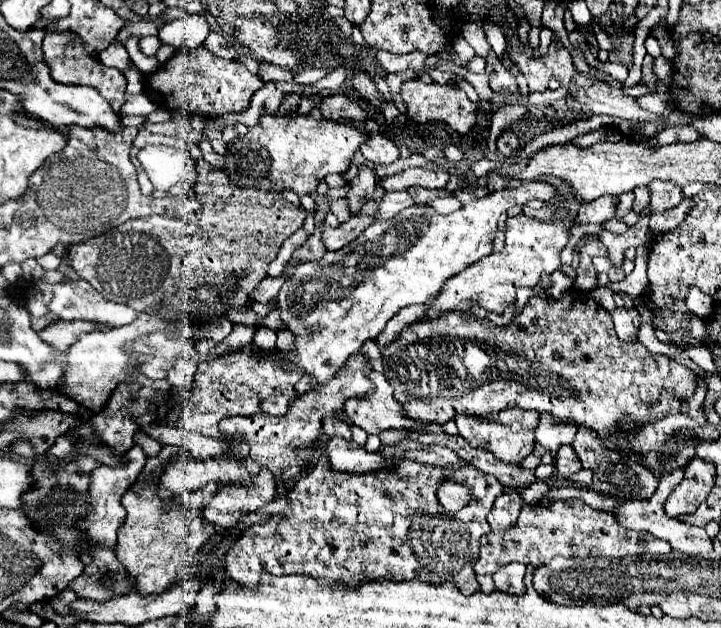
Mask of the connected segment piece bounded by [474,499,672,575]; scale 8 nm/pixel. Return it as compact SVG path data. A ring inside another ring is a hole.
M580 499L556 501L550 507L542 505L524 505L518 517L518 523L506 532L491 531L480 540L479 557L474 563L476 575L492 575L498 567L510 561L522 561L526 565L546 565L554 555L566 558L589 557L628 557L651 553L664 555L672 551L671 545L646 531L632 531L622 527L612 513L600 513ZM580 547L580 549L578 549Z

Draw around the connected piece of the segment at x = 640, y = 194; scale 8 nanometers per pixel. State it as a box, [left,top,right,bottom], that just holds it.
[634,187,650,213]

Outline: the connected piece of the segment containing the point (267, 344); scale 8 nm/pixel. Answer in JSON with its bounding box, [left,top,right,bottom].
[254,325,276,351]

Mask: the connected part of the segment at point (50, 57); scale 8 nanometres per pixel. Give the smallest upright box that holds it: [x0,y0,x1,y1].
[42,31,126,113]

